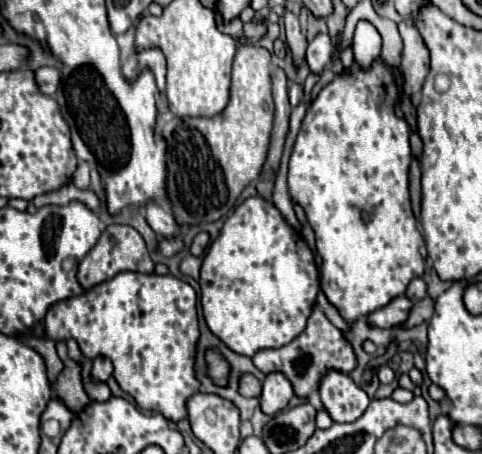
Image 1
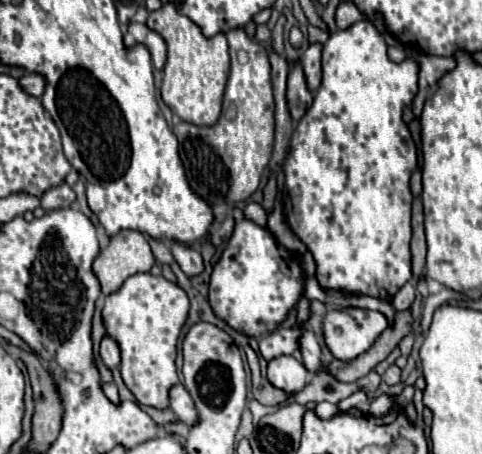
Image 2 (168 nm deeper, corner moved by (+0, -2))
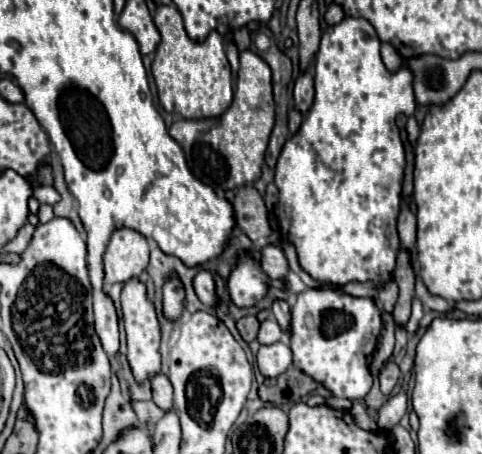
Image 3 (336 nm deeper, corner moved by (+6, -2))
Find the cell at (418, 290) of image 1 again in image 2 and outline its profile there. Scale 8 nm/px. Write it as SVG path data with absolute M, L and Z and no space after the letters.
M408 281L408 283L392 297L392 305L394 305L398 311L410 309L410 305L412 305L412 301L414 301L414 295L416 295L414 281Z

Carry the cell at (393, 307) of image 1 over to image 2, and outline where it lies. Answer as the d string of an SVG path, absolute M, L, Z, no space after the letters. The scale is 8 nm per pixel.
M334 307L324 313L322 337L324 337L324 345L328 347L328 351L332 353L334 359L350 361L350 359L356 359L358 355L362 355L364 351L368 351L386 327L388 327L388 319L378 311L358 309L358 307Z

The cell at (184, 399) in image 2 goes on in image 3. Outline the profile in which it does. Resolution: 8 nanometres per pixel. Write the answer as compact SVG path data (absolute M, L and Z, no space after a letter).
M158 373L152 379L152 399L154 403L164 409L164 411L172 411L174 409L174 393L172 393L172 383L168 381L168 377L164 373Z

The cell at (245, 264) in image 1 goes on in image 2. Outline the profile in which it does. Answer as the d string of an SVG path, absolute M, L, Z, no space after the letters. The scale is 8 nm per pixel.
M240 209L234 211L234 219L234 233L210 277L210 305L230 327L242 329L248 335L274 331L302 297L300 257L296 259L296 255L288 253L266 229L248 221Z

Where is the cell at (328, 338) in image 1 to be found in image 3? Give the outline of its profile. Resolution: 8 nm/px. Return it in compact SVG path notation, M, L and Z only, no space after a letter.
M268 317L262 325L260 325L260 333L258 333L258 341L260 345L272 345L272 343L278 343L282 337L280 333L280 327L276 323L274 317Z

